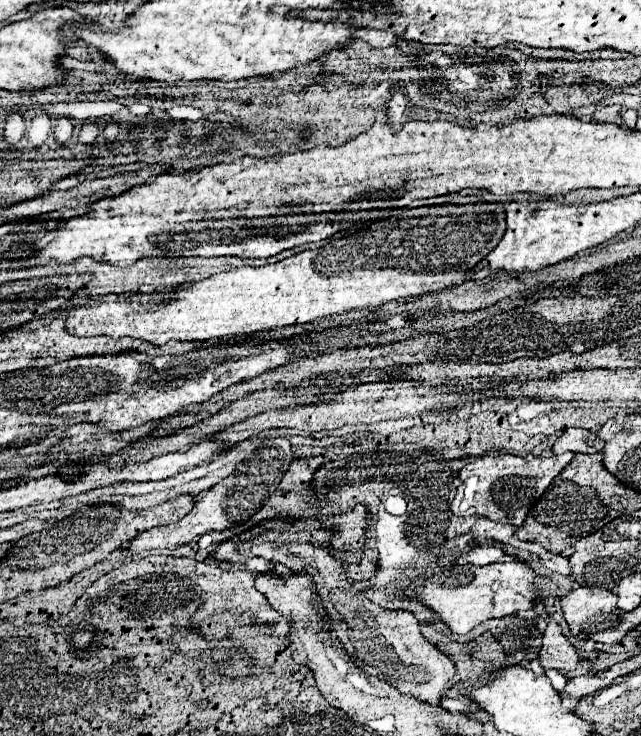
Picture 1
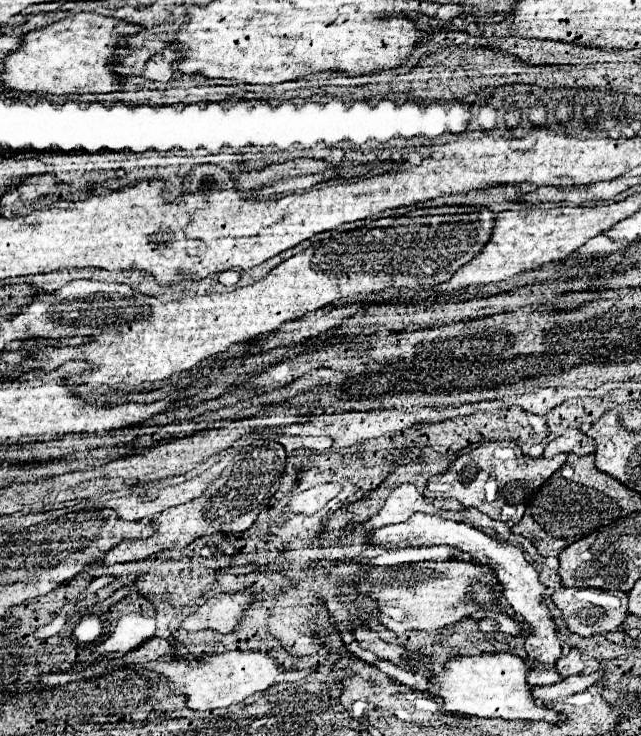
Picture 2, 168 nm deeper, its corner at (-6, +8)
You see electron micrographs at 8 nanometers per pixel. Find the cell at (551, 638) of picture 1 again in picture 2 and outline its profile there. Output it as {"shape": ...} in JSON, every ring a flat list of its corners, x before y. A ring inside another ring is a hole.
{"shape":[[571,649,567,655,563,655,559,661,557,661,557,671,561,677,571,677,571,675,579,675,583,673,585,665,581,661,581,655,579,655,579,649]]}

